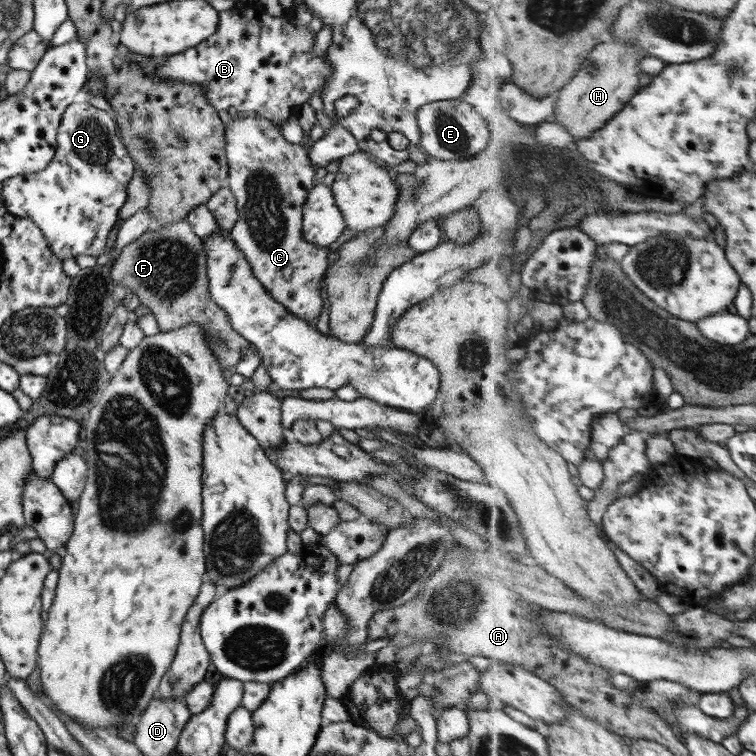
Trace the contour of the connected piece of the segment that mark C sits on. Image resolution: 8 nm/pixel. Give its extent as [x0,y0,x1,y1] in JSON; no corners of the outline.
[223,116,329,328]

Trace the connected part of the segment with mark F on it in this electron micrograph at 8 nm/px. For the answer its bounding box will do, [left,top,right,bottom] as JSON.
[109,219,247,370]

